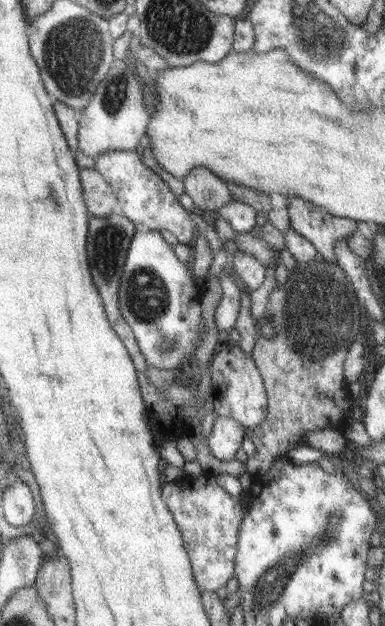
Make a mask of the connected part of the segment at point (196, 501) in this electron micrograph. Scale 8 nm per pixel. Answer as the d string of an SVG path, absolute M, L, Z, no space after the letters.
M181 475L173 483L166 482L162 492L176 523L182 527L180 531L191 558L196 583L200 584L201 591L217 591L233 577L237 534L244 519L243 509L213 475Z

